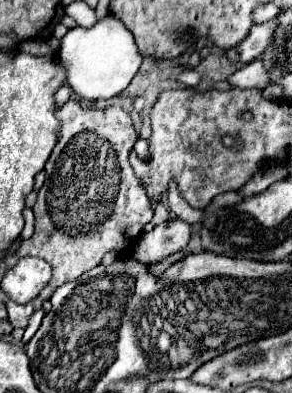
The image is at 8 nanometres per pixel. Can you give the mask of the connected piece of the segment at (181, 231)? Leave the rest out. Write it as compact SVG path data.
M171 219L157 225L153 231L143 233L133 247L133 257L147 265L153 265L187 247L191 237L191 225L181 219Z

